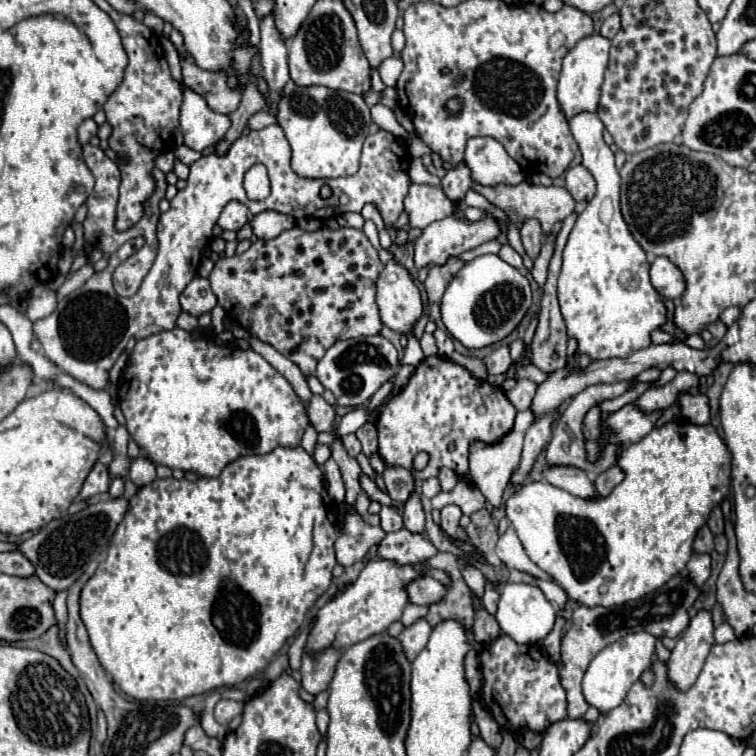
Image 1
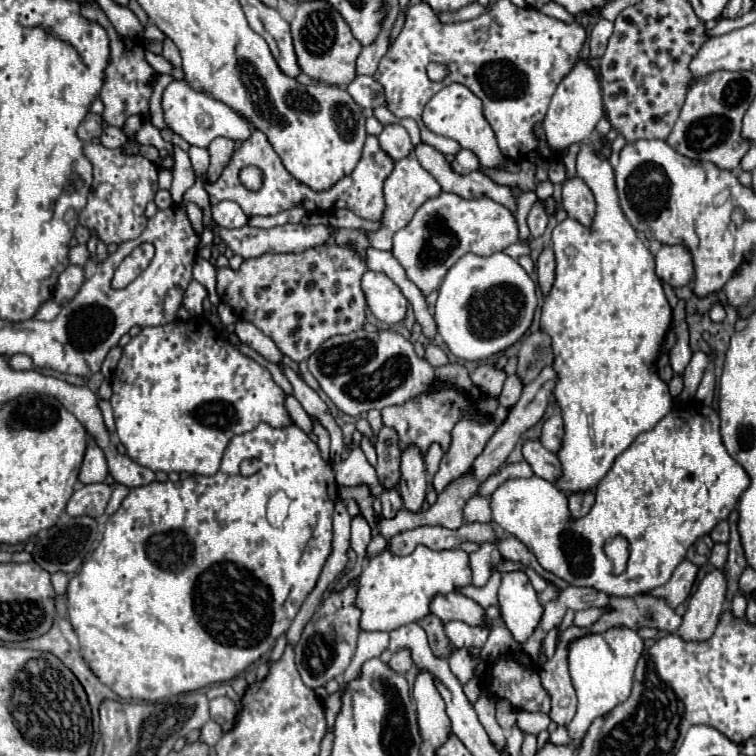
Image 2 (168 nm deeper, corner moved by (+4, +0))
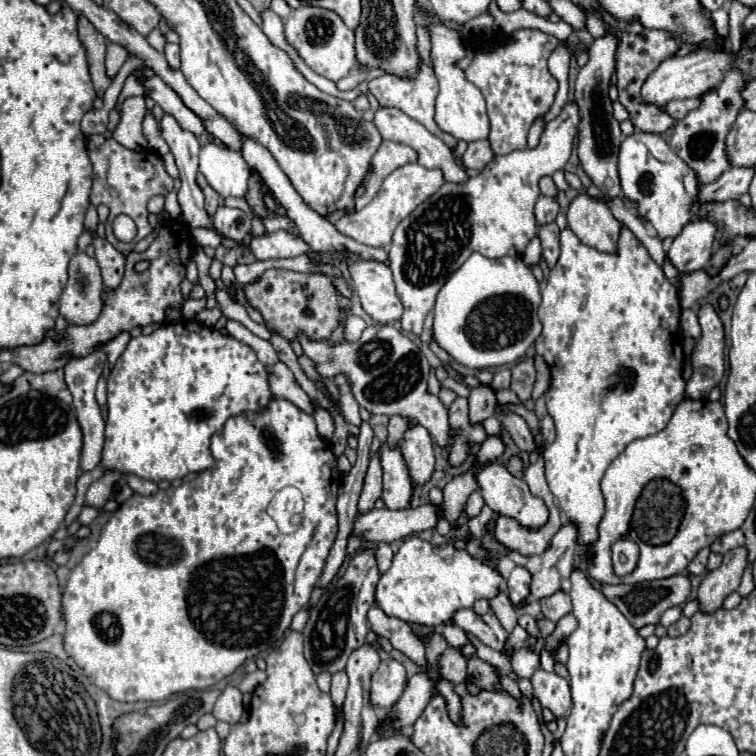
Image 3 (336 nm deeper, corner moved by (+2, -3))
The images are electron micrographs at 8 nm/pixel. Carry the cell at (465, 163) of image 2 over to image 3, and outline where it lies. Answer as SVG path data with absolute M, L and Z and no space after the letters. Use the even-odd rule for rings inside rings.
M478 140L470 142L464 156L462 156L462 166L464 168L474 168L474 170L484 170L484 166L494 158L494 152L488 144L488 140Z

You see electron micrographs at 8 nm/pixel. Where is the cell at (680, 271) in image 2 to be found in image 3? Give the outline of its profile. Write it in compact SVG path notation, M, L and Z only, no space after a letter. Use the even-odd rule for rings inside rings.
M692 220L680 236L676 236L666 252L672 266L680 274L690 274L710 260L716 240L716 226L708 220Z

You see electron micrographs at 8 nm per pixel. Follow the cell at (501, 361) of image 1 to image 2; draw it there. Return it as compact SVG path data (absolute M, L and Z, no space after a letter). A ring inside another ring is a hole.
M480 365L474 373L470 373L470 379L476 387L484 391L486 397L498 397L506 379L506 373L502 369L496 369L494 365Z

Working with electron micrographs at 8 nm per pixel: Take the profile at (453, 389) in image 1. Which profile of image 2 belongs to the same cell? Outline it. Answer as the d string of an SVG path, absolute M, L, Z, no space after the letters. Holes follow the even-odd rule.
M438 385L434 391L412 399L404 405L396 405L396 407L386 407L382 409L382 419L384 425L394 427L400 435L400 449L406 449L408 445L418 445L422 449L422 453L428 451L430 443L440 443L442 449L448 449L450 445L450 433L454 423L466 413L466 409L470 407L470 401L466 399L466 395L458 389L452 389L448 385Z

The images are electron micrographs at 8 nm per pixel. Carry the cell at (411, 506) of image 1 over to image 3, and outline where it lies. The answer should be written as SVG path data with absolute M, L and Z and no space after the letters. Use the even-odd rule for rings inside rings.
M420 424L408 428L400 442L400 450L406 460L412 484L414 486L426 484L434 472L434 446L428 430Z

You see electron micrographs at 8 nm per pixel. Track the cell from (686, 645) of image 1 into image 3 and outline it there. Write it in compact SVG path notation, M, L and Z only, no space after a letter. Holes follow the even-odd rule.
M744 546L734 548L732 552L726 552L722 566L718 570L708 572L702 578L702 584L700 584L698 596L696 596L700 612L704 612L704 614L716 612L724 604L724 600L732 592L738 590L740 578L744 574L746 566L748 566L748 560L746 560Z

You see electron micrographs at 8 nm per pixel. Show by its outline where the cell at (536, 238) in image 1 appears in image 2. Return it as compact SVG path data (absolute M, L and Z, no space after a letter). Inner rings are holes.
M536 201L530 209L530 215L528 215L528 227L530 227L532 237L540 237L546 231L546 225L548 225L546 209L544 209L542 201Z

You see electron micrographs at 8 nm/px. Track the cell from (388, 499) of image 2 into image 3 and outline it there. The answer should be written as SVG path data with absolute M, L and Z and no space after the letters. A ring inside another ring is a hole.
M386 444L382 446L382 468L384 468L382 500L384 500L386 508L390 508L390 510L406 508L414 486L410 482L406 462L398 448L392 450Z

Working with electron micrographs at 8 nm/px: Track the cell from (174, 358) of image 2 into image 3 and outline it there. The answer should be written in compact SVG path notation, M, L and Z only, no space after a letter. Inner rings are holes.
M176 320L170 322L168 326L162 326L158 330L154 330L148 336L138 336L132 338L130 344L126 346L126 350L122 352L122 356L118 358L114 370L108 376L108 420L106 420L106 442L104 442L104 452L102 452L102 468L116 468L122 474L136 474L140 478L152 480L152 482L160 482L160 480L176 480L176 478L184 478L186 474L192 472L202 472L202 470L210 470L216 466L212 454L210 454L210 438L220 432L226 424L226 420L230 416L238 416L242 412L262 412L268 408L270 400L272 400L272 390L268 384L268 370L264 364L260 364L260 360L256 358L256 354L252 352L252 348L248 348L246 344L238 342L232 336L222 336L216 328L208 328L204 324L200 324L198 320Z

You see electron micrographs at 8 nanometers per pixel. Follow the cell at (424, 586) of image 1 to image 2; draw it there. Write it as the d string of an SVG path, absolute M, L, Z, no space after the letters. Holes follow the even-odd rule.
M448 593L448 595L438 595L432 605L430 611L434 615L438 615L442 621L462 621L466 625L472 627L482 627L486 625L486 611L484 607L480 607L476 601L472 601L470 597L462 595L462 593Z

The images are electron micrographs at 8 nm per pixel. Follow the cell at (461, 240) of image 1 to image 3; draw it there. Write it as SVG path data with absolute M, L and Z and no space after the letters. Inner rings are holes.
M576 102L564 104L562 112L546 124L540 144L534 150L520 150L506 156L496 156L480 176L470 178L464 184L444 184L436 194L432 194L424 204L420 204L408 218L404 218L392 238L388 248L390 256L390 270L394 274L396 292L404 304L402 314L402 330L412 332L416 336L422 334L424 318L434 308L436 296L444 282L456 272L472 252L480 252L486 258L502 258L502 256L522 256L526 244L536 236L538 226L534 222L534 204L540 196L538 180L540 176L550 176L556 170L564 170L574 146L574 138L578 134L580 124L580 110Z

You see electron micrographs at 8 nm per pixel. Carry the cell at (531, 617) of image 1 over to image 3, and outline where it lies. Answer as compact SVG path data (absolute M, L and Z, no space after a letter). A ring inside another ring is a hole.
M516 566L508 578L508 598L514 606L518 606L520 602L524 602L528 596L530 596L530 582L532 582L532 576L526 568L522 566Z

